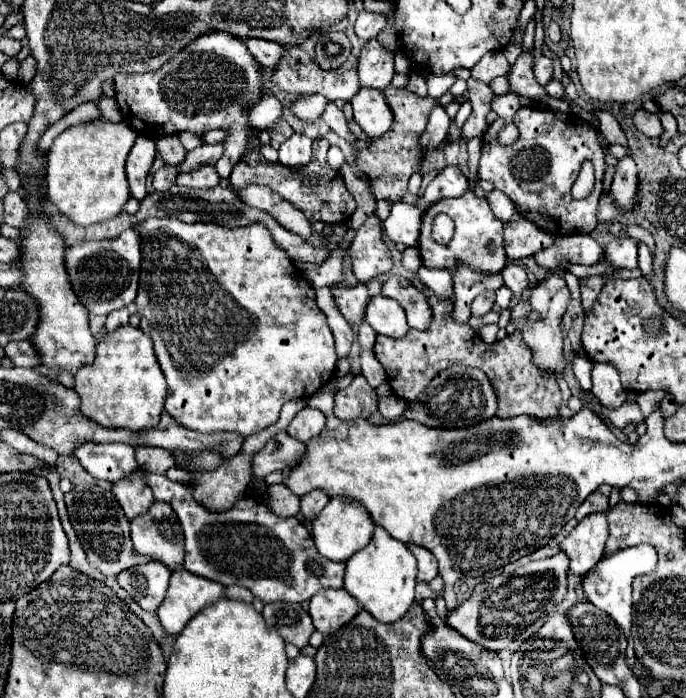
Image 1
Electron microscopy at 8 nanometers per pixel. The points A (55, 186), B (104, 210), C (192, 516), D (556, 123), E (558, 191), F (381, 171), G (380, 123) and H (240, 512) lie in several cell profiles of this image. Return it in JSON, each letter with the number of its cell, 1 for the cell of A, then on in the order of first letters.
{"A":1,"B":1,"C":2,"D":3,"E":3,"F":4,"G":5,"H":2}

